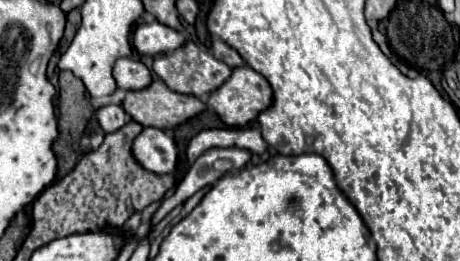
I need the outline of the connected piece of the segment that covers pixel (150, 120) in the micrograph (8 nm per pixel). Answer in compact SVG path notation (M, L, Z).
M160 79L142 91L128 91L122 107L132 121L164 131L174 129L206 109L202 99L196 99L194 95L180 95L168 89Z

